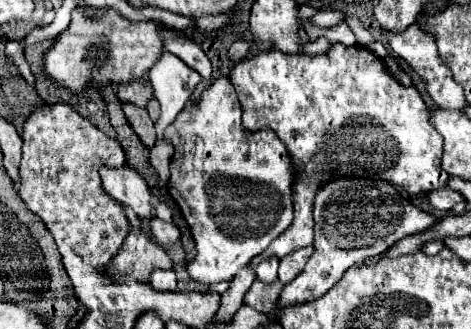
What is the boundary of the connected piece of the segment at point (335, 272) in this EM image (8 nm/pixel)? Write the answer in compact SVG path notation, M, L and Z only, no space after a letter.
M340 177L324 183L314 197L314 253L304 271L288 285L284 285L278 307L286 303L308 303L322 297L354 263L366 257L380 255L396 245L400 239L420 235L438 223L438 217L420 211L406 201L400 191L388 181Z

